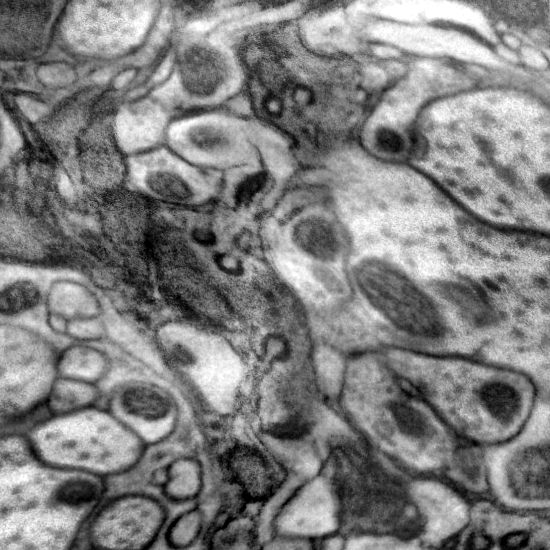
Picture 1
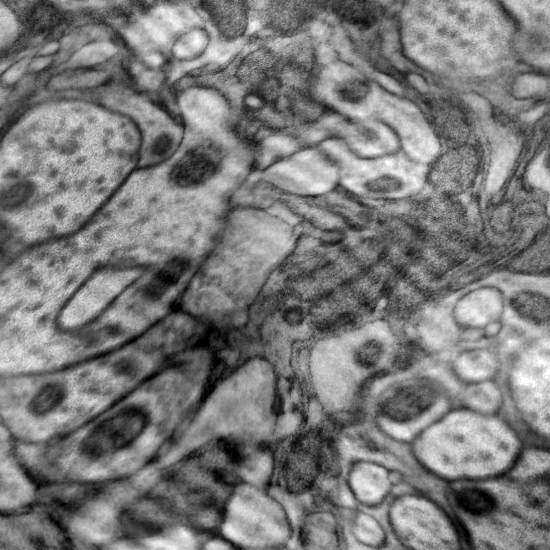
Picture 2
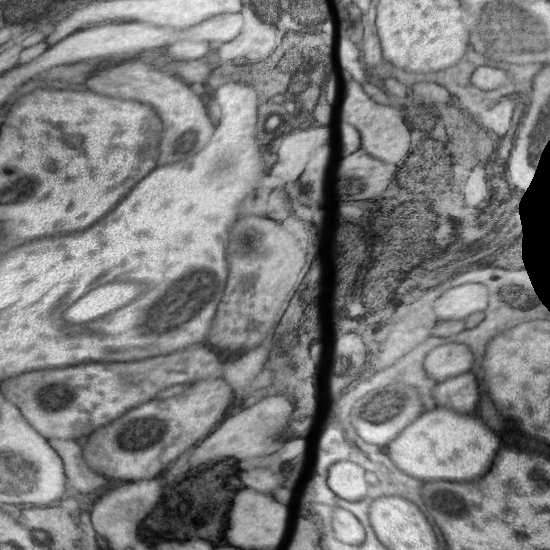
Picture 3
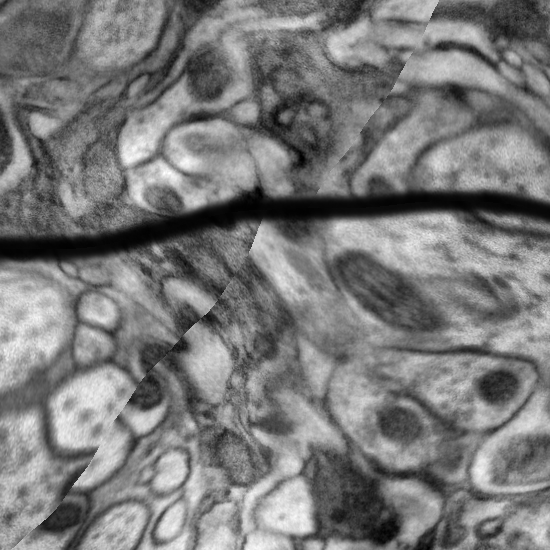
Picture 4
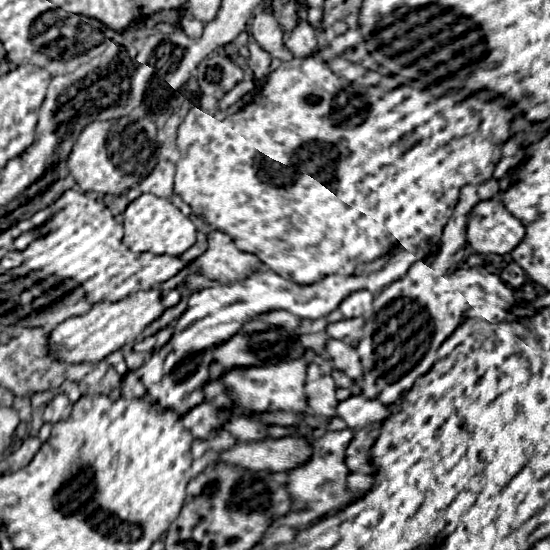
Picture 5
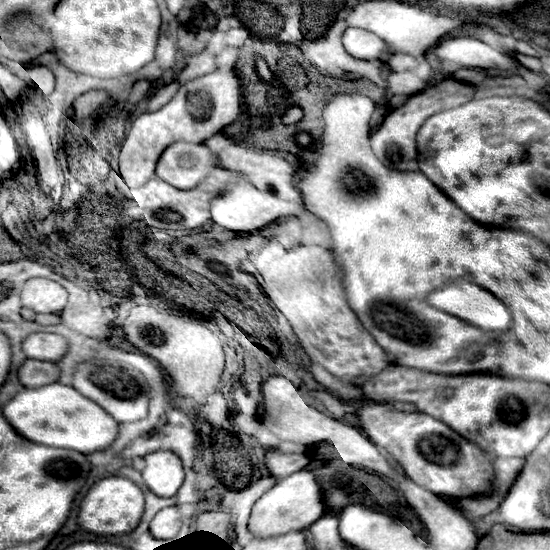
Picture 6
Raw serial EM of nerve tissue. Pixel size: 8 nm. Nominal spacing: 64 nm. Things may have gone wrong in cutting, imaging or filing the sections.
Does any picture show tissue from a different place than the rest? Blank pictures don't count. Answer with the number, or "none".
5

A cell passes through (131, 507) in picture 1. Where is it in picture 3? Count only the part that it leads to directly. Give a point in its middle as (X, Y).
(400, 526)

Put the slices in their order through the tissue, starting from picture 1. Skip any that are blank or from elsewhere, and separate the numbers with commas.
1, 4, 3, 6, 2

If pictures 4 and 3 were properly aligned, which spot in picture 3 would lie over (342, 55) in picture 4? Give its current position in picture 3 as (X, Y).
(262, 48)

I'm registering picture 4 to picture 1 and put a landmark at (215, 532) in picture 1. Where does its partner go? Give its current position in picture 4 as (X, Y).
(200, 517)

